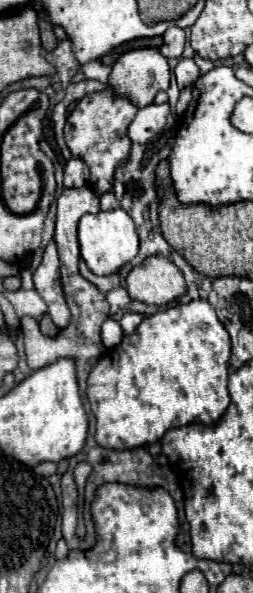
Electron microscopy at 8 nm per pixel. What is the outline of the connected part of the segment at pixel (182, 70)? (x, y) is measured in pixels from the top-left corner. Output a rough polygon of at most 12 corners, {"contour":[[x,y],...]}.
{"contour":[[180,58],[174,72],[180,88],[192,86],[200,70],[192,58]]}

